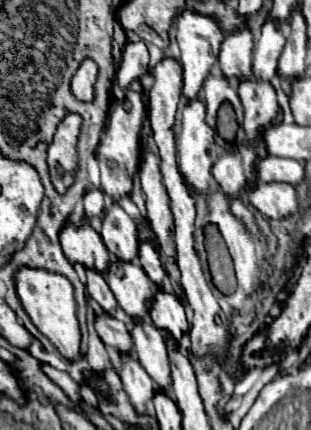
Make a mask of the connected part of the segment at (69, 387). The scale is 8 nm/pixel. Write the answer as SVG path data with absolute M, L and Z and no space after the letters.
M43 365L43 371L45 371L45 375L53 381L53 383L57 383L65 393L67 393L67 397L71 399L71 401L75 401L75 403L81 403L81 395L79 395L79 385L67 375L67 373L61 373L61 371L57 371L57 369L53 369L51 365Z

